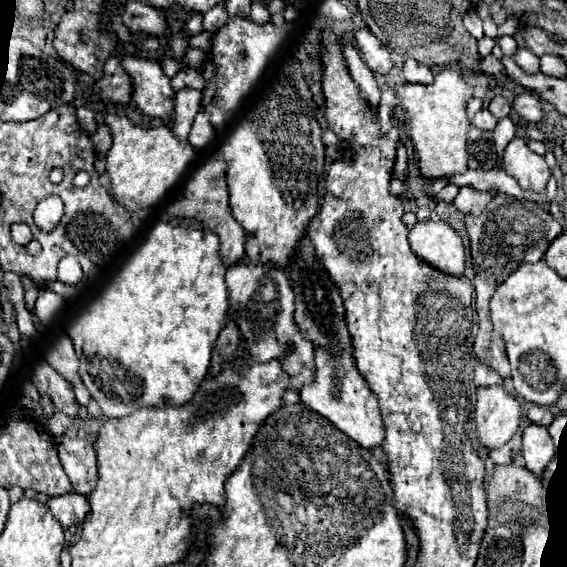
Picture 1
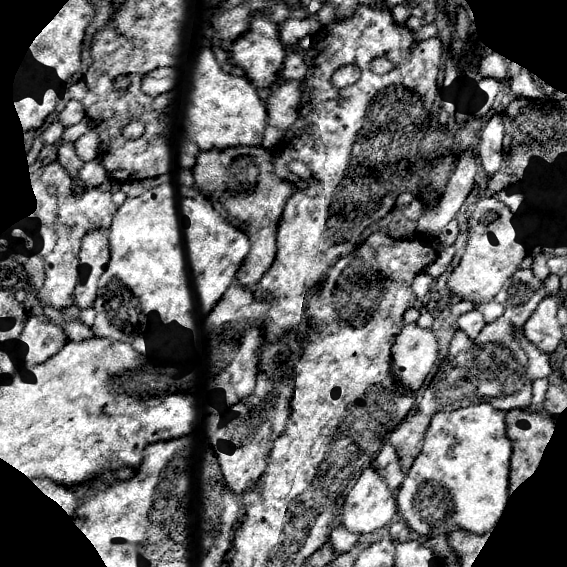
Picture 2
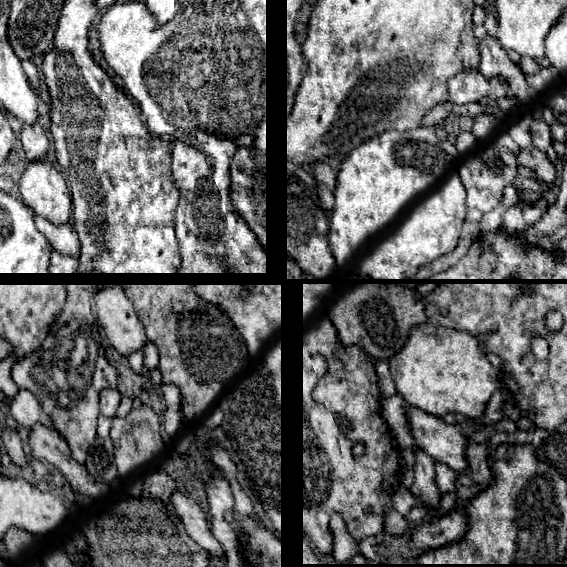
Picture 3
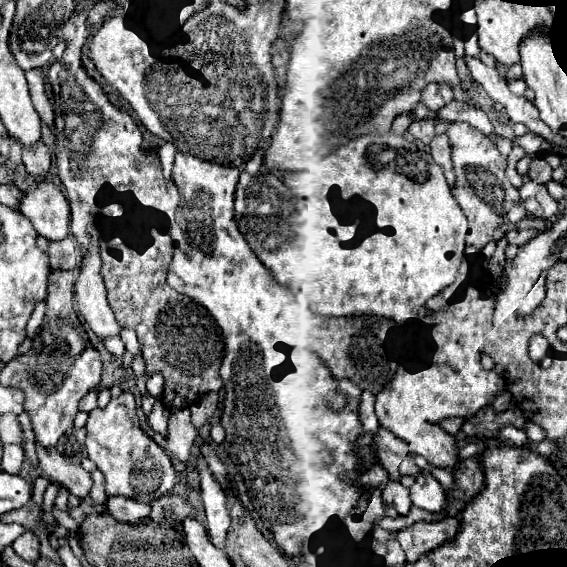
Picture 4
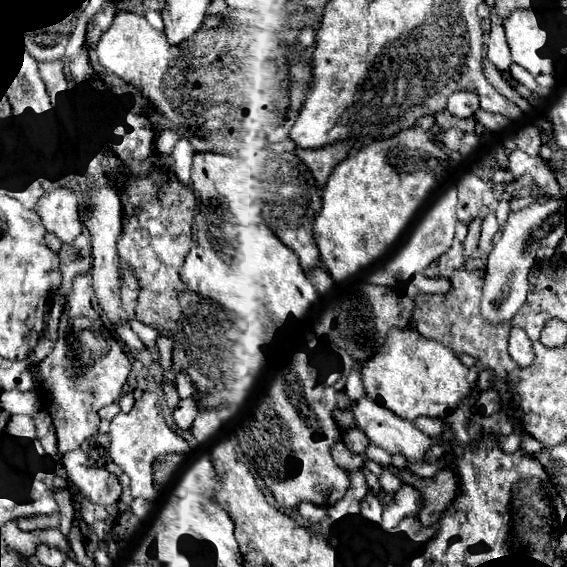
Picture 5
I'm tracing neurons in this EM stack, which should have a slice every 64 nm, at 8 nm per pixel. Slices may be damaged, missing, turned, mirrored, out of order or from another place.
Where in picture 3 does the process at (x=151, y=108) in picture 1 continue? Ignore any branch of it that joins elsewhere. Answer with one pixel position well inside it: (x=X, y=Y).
(x=446, y=444)

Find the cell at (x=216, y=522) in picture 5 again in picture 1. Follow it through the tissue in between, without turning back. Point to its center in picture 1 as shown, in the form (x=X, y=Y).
(x=375, y=55)

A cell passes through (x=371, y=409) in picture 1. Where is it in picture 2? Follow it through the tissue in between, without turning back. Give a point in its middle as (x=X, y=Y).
(x=242, y=437)

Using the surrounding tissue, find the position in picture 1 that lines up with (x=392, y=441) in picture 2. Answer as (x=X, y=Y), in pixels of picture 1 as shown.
(x=477, y=342)

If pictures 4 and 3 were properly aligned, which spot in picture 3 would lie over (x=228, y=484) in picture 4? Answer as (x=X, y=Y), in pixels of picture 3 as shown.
(x=226, y=465)

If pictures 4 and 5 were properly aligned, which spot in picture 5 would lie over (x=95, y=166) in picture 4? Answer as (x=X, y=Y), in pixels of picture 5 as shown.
(x=109, y=160)

